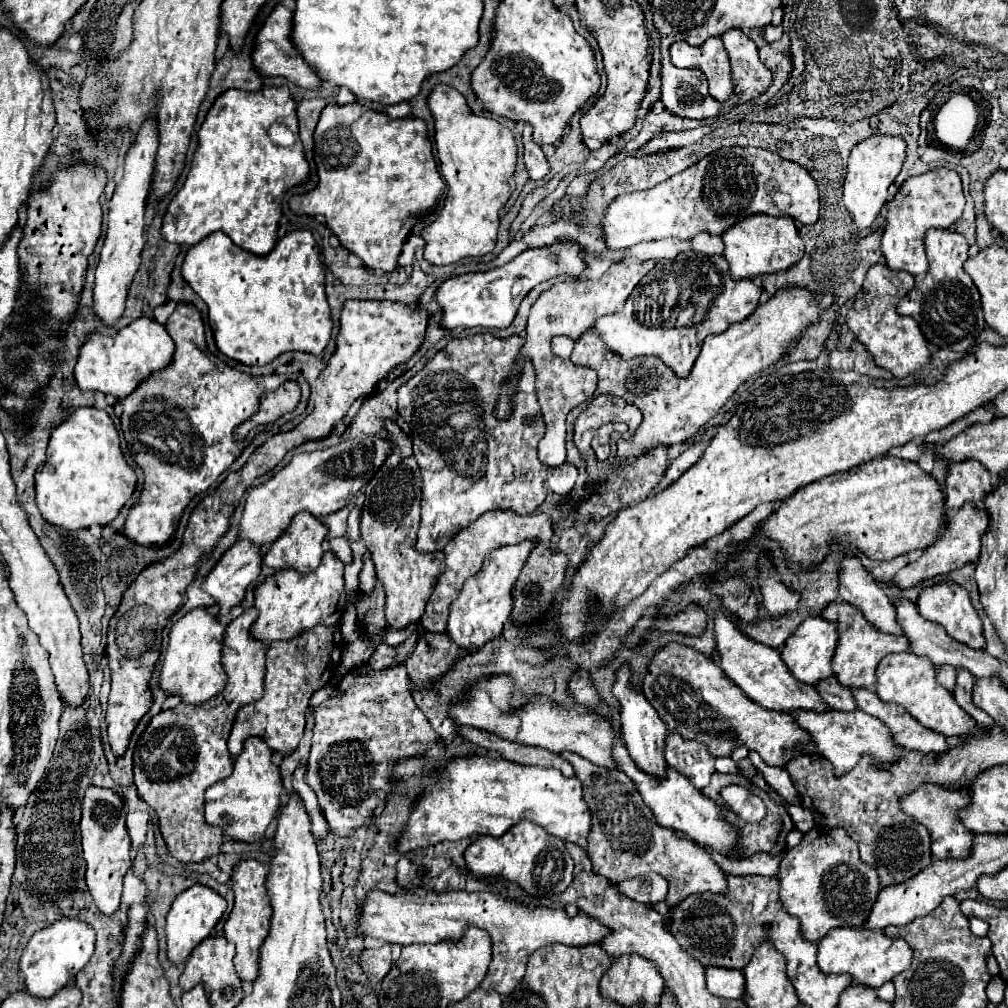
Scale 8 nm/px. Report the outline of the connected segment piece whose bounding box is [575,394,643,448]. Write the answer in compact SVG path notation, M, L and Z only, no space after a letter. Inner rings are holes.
M601 394L599 398L593 398L589 406L579 414L575 422L575 444L577 448L589 448L589 442L599 426L607 422L625 422L629 429L621 435L623 439L629 439L643 422L643 414L633 406L627 404L623 398ZM631 432L633 432L631 434Z

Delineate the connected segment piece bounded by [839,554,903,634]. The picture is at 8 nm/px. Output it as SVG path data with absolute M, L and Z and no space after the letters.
M851 554L843 556L839 562L839 598L861 608L863 616L881 632L903 634L895 622L895 608L887 594Z

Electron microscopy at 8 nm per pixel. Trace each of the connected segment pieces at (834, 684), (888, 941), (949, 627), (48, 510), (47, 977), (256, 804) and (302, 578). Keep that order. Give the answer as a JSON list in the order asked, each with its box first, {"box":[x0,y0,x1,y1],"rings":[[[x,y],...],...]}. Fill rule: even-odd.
[{"box":[815,676,855,710],"rings":[[[835,676],[827,678],[827,680],[819,680],[819,684],[815,686],[815,690],[819,692],[819,696],[823,696],[823,702],[827,702],[827,706],[835,708],[835,710],[855,710],[855,702],[853,696],[847,688],[843,688],[839,684],[839,680],[835,680]]]},{"box":[817,928,913,988],"rings":[[[835,928],[817,946],[817,966],[823,974],[847,974],[853,978],[853,984],[865,984],[869,988],[879,988],[899,972],[905,972],[911,956],[913,952],[905,940],[889,938],[869,928]]]},{"box":[917,580,985,648],"rings":[[[951,580],[933,584],[933,586],[925,586],[919,592],[919,598],[917,598],[917,610],[919,610],[919,614],[923,618],[927,618],[931,622],[939,622],[953,640],[963,642],[963,644],[967,644],[971,648],[983,648],[985,646],[981,620],[979,620],[977,612],[975,612],[975,608],[971,606],[969,594],[965,592],[963,586],[959,586],[959,584],[951,582]]]},{"box":[35,406,137,530],"rings":[[[81,406],[51,432],[47,462],[35,474],[37,506],[43,518],[67,530],[109,524],[129,500],[137,484],[133,468],[125,462],[117,430],[105,410]]]},{"box":[19,920,95,998],"rings":[[[57,920],[55,924],[35,932],[27,942],[27,948],[19,960],[19,978],[25,982],[25,990],[35,998],[51,998],[67,984],[75,982],[77,972],[81,972],[91,960],[95,950],[95,930],[87,922],[79,920]]]},{"box":[205,740,281,842],"rings":[[[247,740],[247,744],[243,744],[243,752],[235,758],[231,776],[213,784],[205,792],[205,820],[221,826],[225,836],[243,842],[259,842],[281,804],[281,774],[279,766],[275,766],[271,758],[273,752],[263,744],[263,740]]]},{"box":[251,550,345,642],"rings":[[[329,550],[323,554],[321,564],[311,574],[301,574],[295,570],[277,570],[273,576],[267,576],[257,588],[255,588],[255,608],[259,610],[257,620],[251,626],[251,634],[263,642],[273,640],[291,640],[301,630],[313,628],[317,624],[323,626],[335,626],[339,624],[343,612],[345,612],[345,590],[343,590],[343,562]]]}]

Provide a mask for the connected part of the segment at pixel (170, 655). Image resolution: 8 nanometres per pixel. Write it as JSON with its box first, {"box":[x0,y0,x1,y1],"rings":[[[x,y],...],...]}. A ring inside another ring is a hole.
{"box":[159,608,227,704],"rings":[[[195,608],[177,620],[169,630],[169,644],[161,664],[159,688],[169,696],[179,696],[183,704],[201,704],[223,692],[227,674],[221,666],[221,642],[225,626],[205,608]]]}

